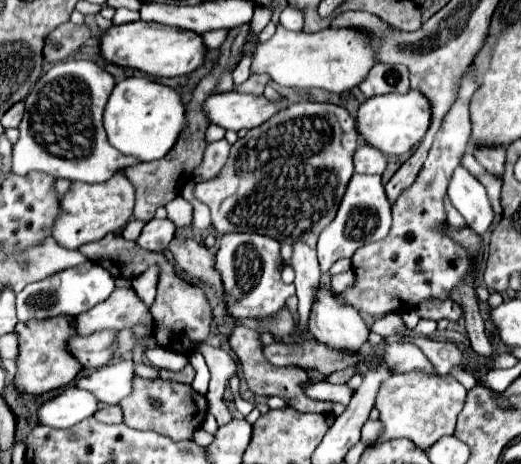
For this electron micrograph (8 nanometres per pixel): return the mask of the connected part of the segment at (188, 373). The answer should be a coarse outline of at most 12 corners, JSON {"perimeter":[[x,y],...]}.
{"perimeter":[[188,364],[182,371],[160,369],[162,379],[192,383],[194,369]]}

